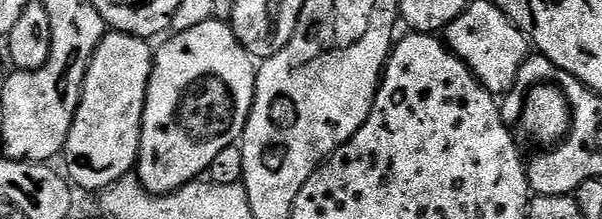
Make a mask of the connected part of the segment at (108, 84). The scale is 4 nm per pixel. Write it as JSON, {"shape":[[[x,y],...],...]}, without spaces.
{"shape":[[[108,32],[103,35],[89,66],[65,151],[66,177],[80,191],[108,190],[136,169],[151,66],[155,62],[151,45],[148,39],[132,34]]]}

